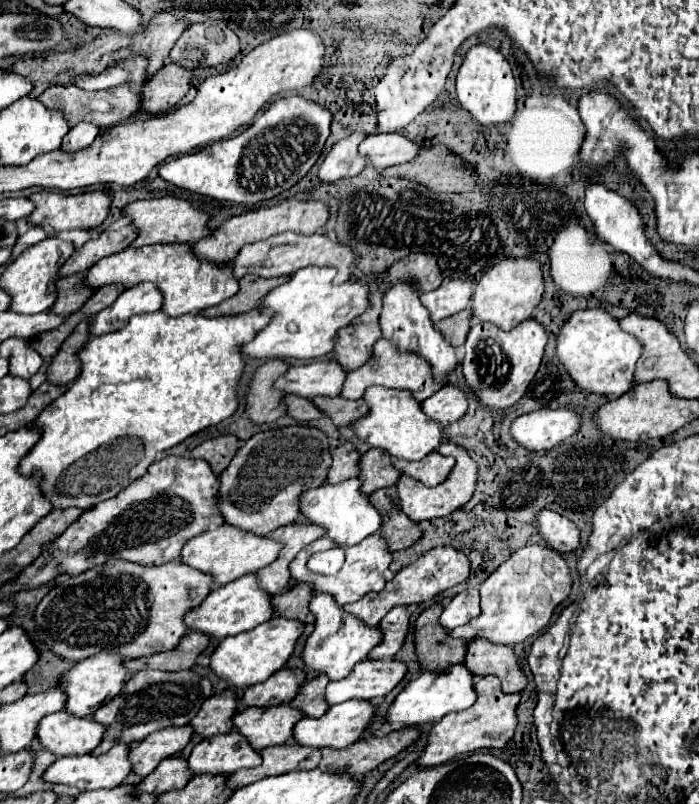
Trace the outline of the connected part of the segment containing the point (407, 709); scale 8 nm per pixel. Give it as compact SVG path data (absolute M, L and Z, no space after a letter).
M454 664L448 670L442 672L422 672L418 678L410 680L410 684L396 696L388 710L388 722L406 722L408 726L418 726L418 724L434 724L442 720L450 712L460 712L464 708L470 708L476 702L476 692L474 692L474 682L472 682L472 672L464 664Z

